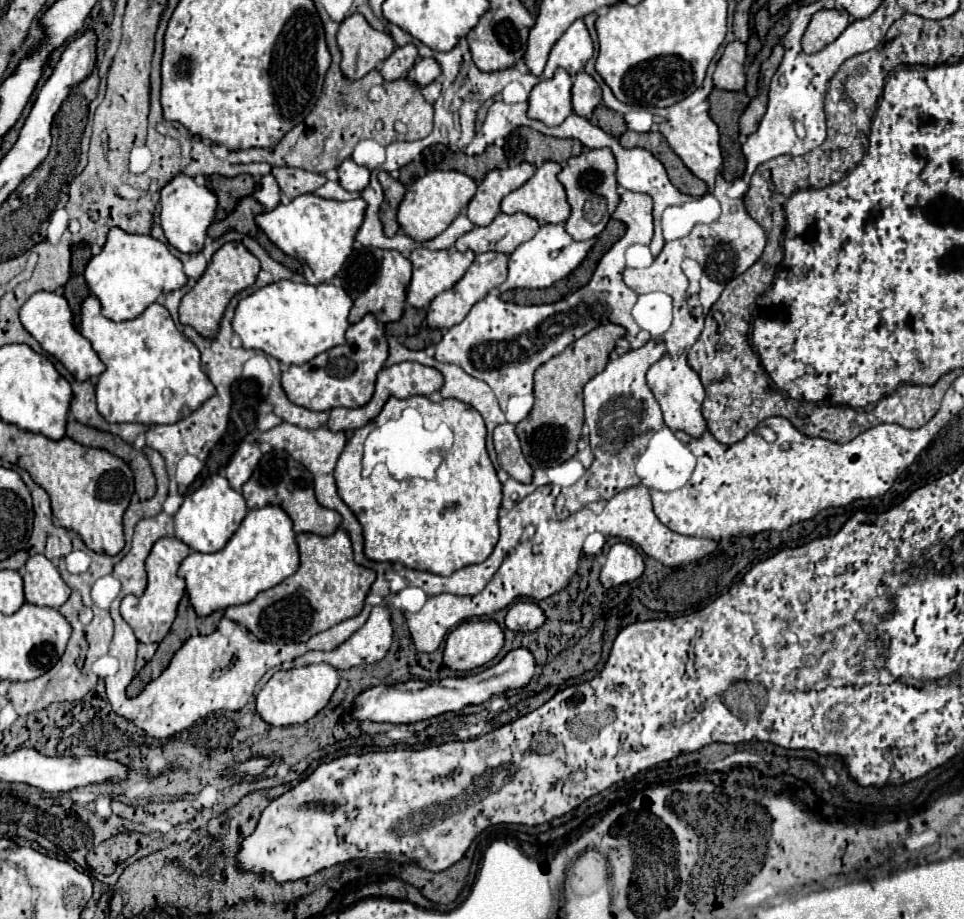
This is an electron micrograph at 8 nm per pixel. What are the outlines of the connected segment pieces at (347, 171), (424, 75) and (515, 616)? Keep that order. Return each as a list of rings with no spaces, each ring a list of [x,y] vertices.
[[[347,158],[339,168],[339,184],[349,192],[363,192],[369,186],[369,168],[355,164]]]
[[[419,58],[419,60],[415,62],[415,66],[413,66],[413,68],[409,70],[409,74],[407,74],[407,78],[409,78],[415,86],[419,86],[419,88],[435,82],[439,76],[441,76],[439,64],[437,64],[433,58]]]
[[[517,602],[505,616],[505,626],[515,632],[537,630],[545,622],[543,610],[535,602]]]

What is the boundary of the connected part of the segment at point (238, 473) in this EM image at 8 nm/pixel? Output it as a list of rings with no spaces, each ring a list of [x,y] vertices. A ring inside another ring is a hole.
[[[241,442],[241,446],[233,454],[233,458],[229,460],[229,466],[225,468],[225,478],[229,480],[233,490],[241,490],[241,486],[253,474],[259,458],[261,458],[261,450],[257,444]]]

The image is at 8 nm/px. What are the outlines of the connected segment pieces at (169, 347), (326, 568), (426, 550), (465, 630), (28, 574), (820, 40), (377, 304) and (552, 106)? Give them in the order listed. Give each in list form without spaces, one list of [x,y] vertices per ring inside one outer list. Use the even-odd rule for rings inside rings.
[[[89,296],[81,308],[81,334],[107,366],[97,382],[97,410],[109,424],[175,424],[215,394],[215,386],[201,368],[197,346],[183,338],[159,302],[151,304],[139,318],[111,322],[101,314],[99,300]]]
[[[339,528],[333,536],[299,534],[297,542],[301,566],[293,576],[267,592],[261,592],[249,604],[231,606],[225,610],[227,618],[243,624],[263,642],[307,642],[315,634],[357,616],[363,610],[371,584],[375,582],[375,570],[355,564],[351,540],[343,528]]]
[[[411,396],[405,400],[389,398],[381,410],[381,422],[405,408],[417,408],[423,426],[439,438],[453,438],[451,450],[445,454],[437,478],[405,478],[397,480],[389,468],[379,462],[369,476],[363,476],[363,442],[377,428],[377,420],[353,432],[335,468],[339,496],[353,510],[363,526],[365,556],[375,562],[401,562],[413,570],[425,570],[449,576],[459,568],[485,562],[497,540],[497,514],[501,508],[501,482],[485,448],[485,422],[481,414],[459,402],[431,402],[427,396]],[[362,463],[362,473],[361,473]]]
[[[477,620],[459,624],[445,642],[445,664],[469,672],[491,662],[503,648],[505,636],[497,622]]]
[[[43,554],[31,556],[19,574],[25,582],[25,600],[29,604],[61,608],[71,596],[71,588],[63,582],[57,566]]]
[[[819,10],[803,36],[803,52],[817,54],[831,42],[835,42],[841,32],[849,26],[849,14],[845,10]]]
[[[361,248],[355,250],[343,270],[339,272],[343,290],[353,298],[353,308],[349,314],[349,322],[359,322],[365,314],[373,314],[381,324],[397,322],[403,314],[407,286],[411,282],[411,262],[395,250],[379,250],[379,248]]]
[[[557,70],[551,80],[541,80],[529,94],[527,114],[547,126],[559,126],[571,116],[571,76]]]

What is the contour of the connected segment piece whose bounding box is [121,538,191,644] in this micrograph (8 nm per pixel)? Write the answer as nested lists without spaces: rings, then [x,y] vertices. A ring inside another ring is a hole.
[[[161,538],[159,542],[155,542],[155,546],[147,558],[147,564],[145,564],[147,576],[149,576],[145,594],[141,598],[127,596],[121,602],[121,616],[133,628],[139,642],[153,644],[153,642],[161,642],[167,636],[167,632],[175,620],[179,600],[183,598],[183,592],[185,592],[185,582],[177,576],[177,570],[189,554],[191,554],[189,546],[179,542],[177,538]]]

